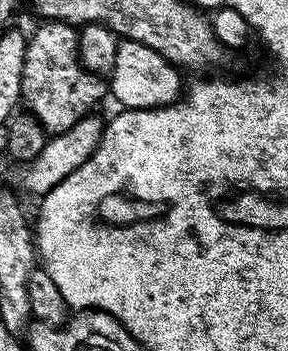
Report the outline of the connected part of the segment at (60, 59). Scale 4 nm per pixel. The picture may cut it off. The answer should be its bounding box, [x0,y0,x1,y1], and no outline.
[21,22,107,135]

